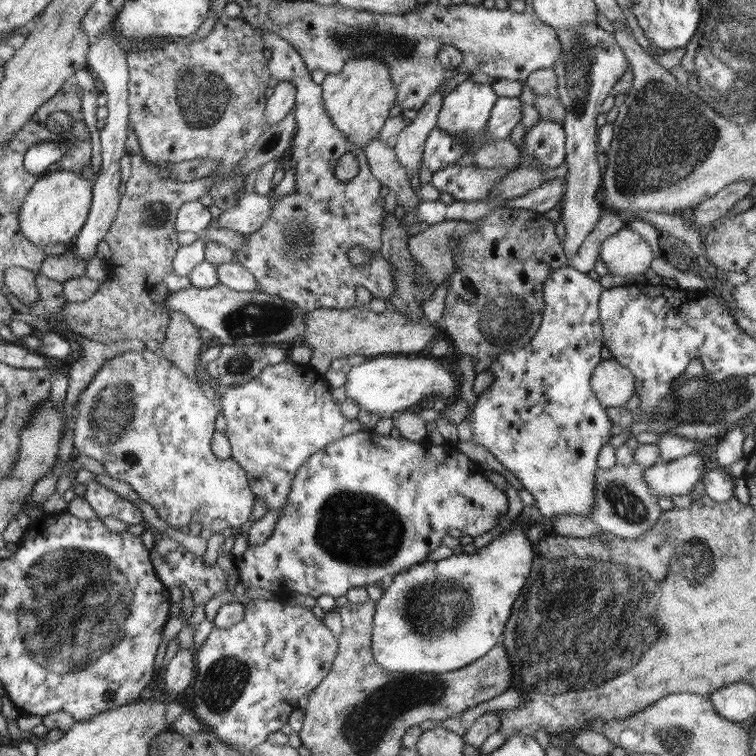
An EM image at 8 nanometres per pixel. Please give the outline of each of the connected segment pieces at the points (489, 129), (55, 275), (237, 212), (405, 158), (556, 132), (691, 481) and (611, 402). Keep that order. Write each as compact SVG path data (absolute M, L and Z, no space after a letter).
M499 96L486 123L484 137L487 140L508 138L521 119L521 106L518 97Z
M68 248L62 255L48 255L42 261L40 272L63 284L68 279L86 277L86 266L82 266L74 256L74 250Z
M262 167L250 171L245 176L244 195L238 202L223 210L216 219L220 229L235 230L244 235L258 230L263 222L270 216L271 200L267 195L254 192L254 182Z
M440 85L439 89L427 98L424 106L411 120L411 124L404 127L404 130L399 134L397 143L393 146L399 164L407 170L410 187L416 192L420 192L422 185L418 166L422 163L423 146L431 128L437 126L445 85Z
M540 117L535 125L526 129L519 154L523 160L520 167L528 167L525 164L527 156L536 157L542 170L560 167L566 159L563 125L553 118Z
M698 453L688 454L669 463L659 460L643 470L643 481L656 497L672 499L689 495L709 468L708 457Z
M602 359L592 372L590 385L604 408L624 407L635 394L636 377L620 362Z

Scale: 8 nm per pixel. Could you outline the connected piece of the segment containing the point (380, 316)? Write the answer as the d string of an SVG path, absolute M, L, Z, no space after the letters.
M388 304L387 309L382 313L376 313L370 308L361 308L352 306L350 308L317 308L313 311L307 311L305 314L305 329L301 340L296 340L295 344L309 346L312 350L309 366L316 373L324 376L329 370L331 362L335 359L344 360L345 357L352 355L362 355L374 358L380 355L410 355L418 354L434 338L436 326L432 325L428 319L411 320L406 318L399 310L396 310L392 304Z

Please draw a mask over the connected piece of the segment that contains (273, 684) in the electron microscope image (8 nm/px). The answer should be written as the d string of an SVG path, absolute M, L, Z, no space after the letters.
M253 599L247 604L244 604L244 608L245 613L243 619L238 624L230 628L218 628L215 626L197 652L195 662L198 670L193 680L194 696L196 699L192 711L202 724L211 732L214 732L220 740L241 753L247 754L262 741L266 741L268 734L280 730L284 724L288 723L288 717L299 706L299 698L310 694L312 689L316 688L330 672L332 661L336 658L338 652L338 639L334 637L330 628L324 625L323 620L318 620L314 613L312 613L310 605L305 601L295 602L290 599L286 604L283 604L273 600Z

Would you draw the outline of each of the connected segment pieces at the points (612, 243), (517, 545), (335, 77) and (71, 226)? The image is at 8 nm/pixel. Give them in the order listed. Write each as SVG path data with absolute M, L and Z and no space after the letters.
M629 225L615 230L600 245L601 258L609 274L622 276L626 284L642 280L650 262L654 260L652 248Z
M521 529L505 530L499 536L496 536L487 546L481 547L476 550L474 554L466 554L464 551L459 555L451 555L450 557L434 561L420 562L416 566L413 566L398 573L392 584L388 588L384 589L380 600L375 603L375 613L373 618L372 627L372 652L373 659L388 672L422 672L422 673L441 673L448 671L455 671L459 668L464 668L467 664L478 660L481 656L484 656L495 645L500 644L502 640L503 632L505 631L506 623L513 619L512 613L515 606L518 603L520 592L523 591L526 579L530 574L533 565L532 542L526 536L526 533Z
M370 55L351 58L339 73L327 74L321 89L322 104L332 124L340 129L348 142L361 149L379 136L397 97L397 88L391 79L389 68Z
M53 171L39 178L19 208L20 228L39 249L58 242L71 245L86 222L93 195L93 182L72 171Z

